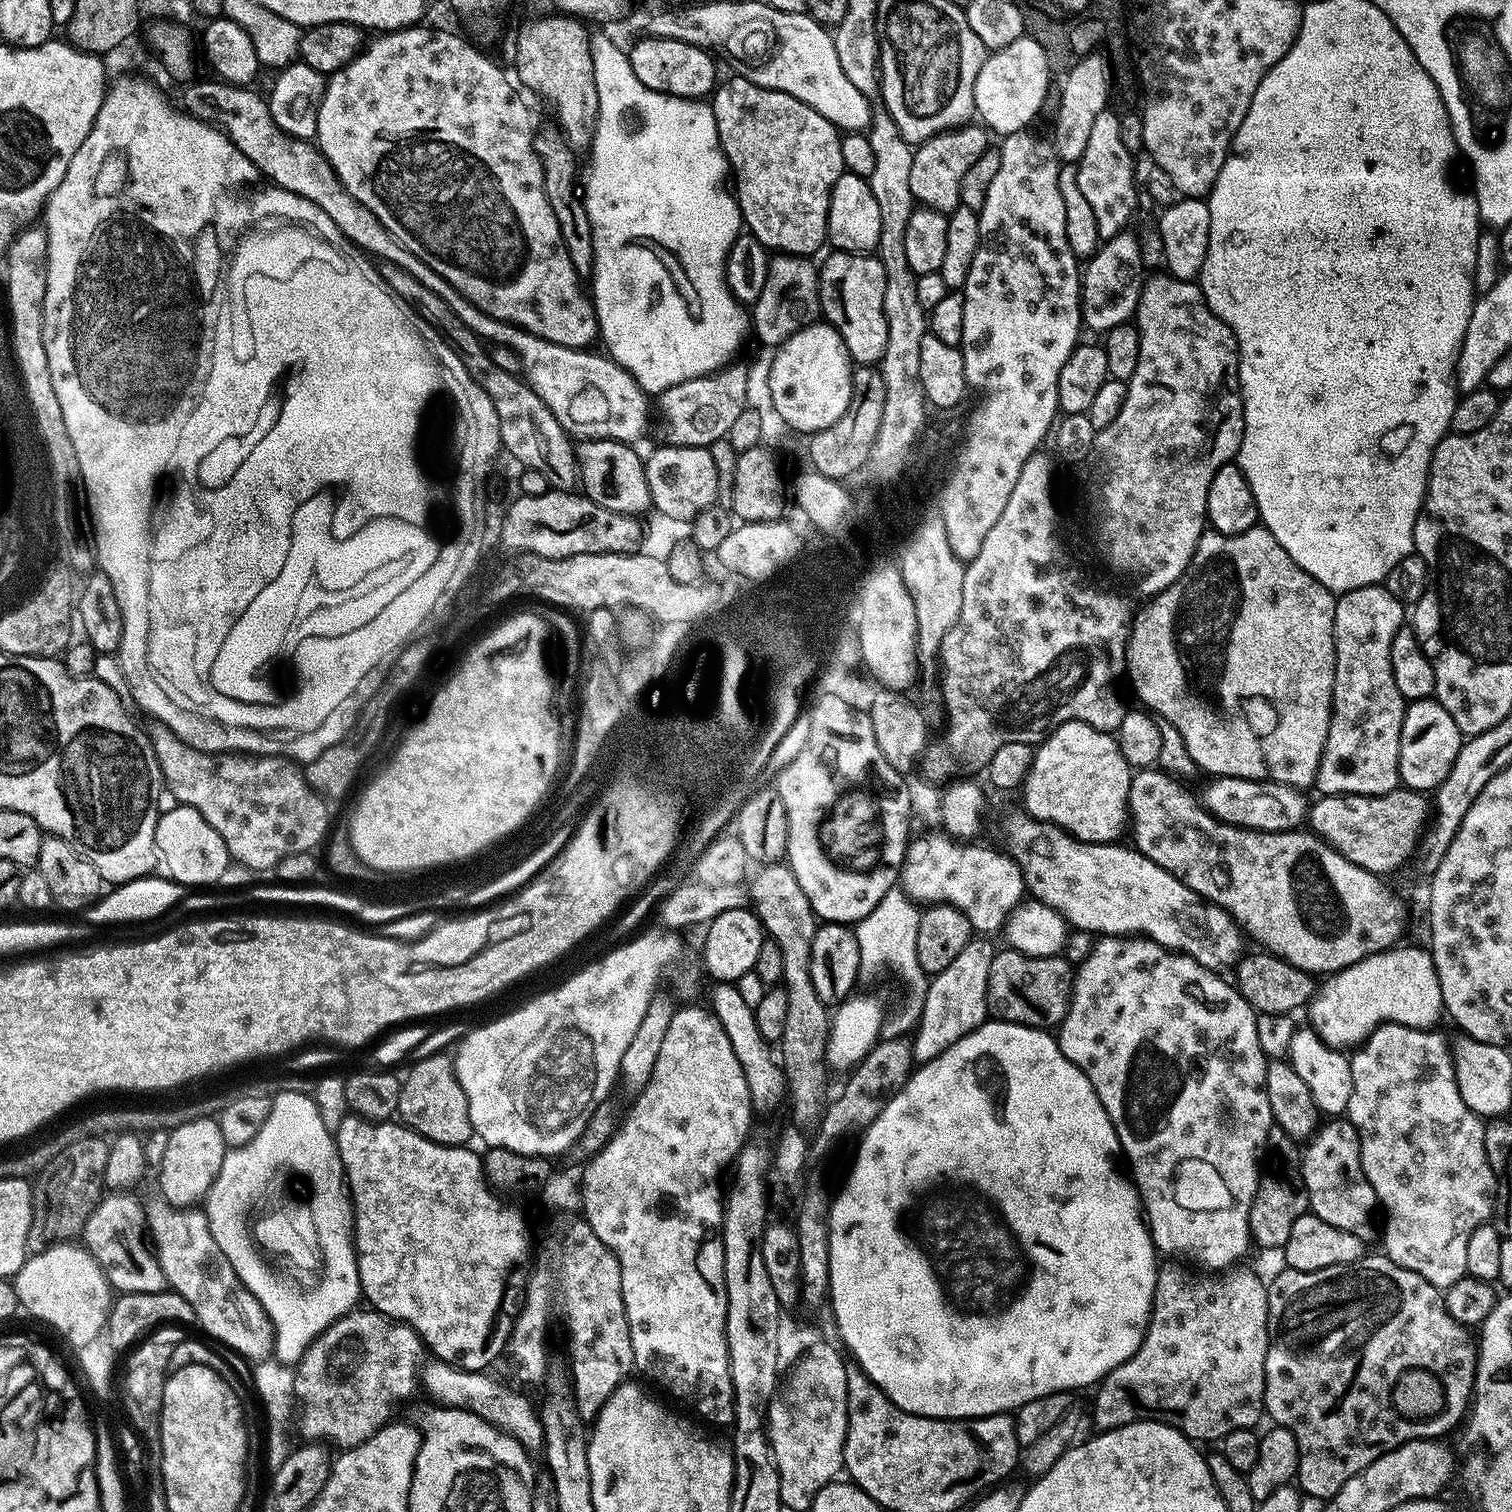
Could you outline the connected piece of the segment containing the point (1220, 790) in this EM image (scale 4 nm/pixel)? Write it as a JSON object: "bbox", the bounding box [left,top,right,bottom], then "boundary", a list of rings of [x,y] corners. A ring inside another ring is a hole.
{"bbox":[1202,776,1310,832],"boundary":[[[1222,776],[1211,782],[1202,795],[1202,804],[1224,824],[1253,828],[1256,832],[1290,832],[1305,823],[1310,804],[1304,801],[1305,793],[1301,789],[1274,784],[1271,780],[1247,780],[1237,776]]]}

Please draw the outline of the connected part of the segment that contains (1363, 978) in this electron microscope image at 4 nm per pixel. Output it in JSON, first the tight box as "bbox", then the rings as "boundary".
{"bbox":[1307,946,1445,1050],"boundary":[[[1393,946],[1384,952],[1376,952],[1372,956],[1354,962],[1340,972],[1331,973],[1324,985],[1315,989],[1310,1003],[1307,1005],[1307,1023],[1313,1032],[1322,1038],[1332,1048],[1341,1050],[1359,1046],[1368,1039],[1373,1030],[1381,1024],[1401,1024],[1407,1028],[1422,1028],[1432,1030],[1437,1027],[1440,1016],[1445,1015],[1442,1002],[1442,986],[1438,982],[1436,967],[1432,961],[1431,951],[1424,948],[1404,948]]]}

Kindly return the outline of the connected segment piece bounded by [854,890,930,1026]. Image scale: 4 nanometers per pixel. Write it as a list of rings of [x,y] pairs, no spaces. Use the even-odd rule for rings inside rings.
[[[893,890],[885,894],[882,902],[866,914],[854,928],[858,938],[858,954],[860,955],[860,976],[880,976],[883,972],[893,972],[898,983],[904,987],[904,1008],[908,1013],[904,1020],[910,1026],[920,1019],[924,999],[927,996],[930,976],[918,966],[916,942],[918,922],[921,909],[902,890]]]

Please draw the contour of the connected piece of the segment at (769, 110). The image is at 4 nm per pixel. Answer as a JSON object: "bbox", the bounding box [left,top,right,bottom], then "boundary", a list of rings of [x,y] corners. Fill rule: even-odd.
{"bbox":[710,74,844,257],"boundary":[[[741,74],[723,84],[724,81],[711,93],[710,103],[724,157],[734,180],[736,176],[734,195],[747,231],[773,253],[811,257],[812,252],[825,247],[830,194],[844,172],[841,133],[817,110],[790,94],[764,89]]]}

